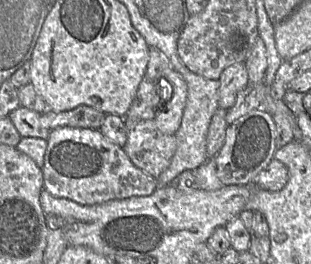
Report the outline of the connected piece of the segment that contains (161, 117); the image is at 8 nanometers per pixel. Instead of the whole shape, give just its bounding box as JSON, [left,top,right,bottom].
[153,68,188,135]

